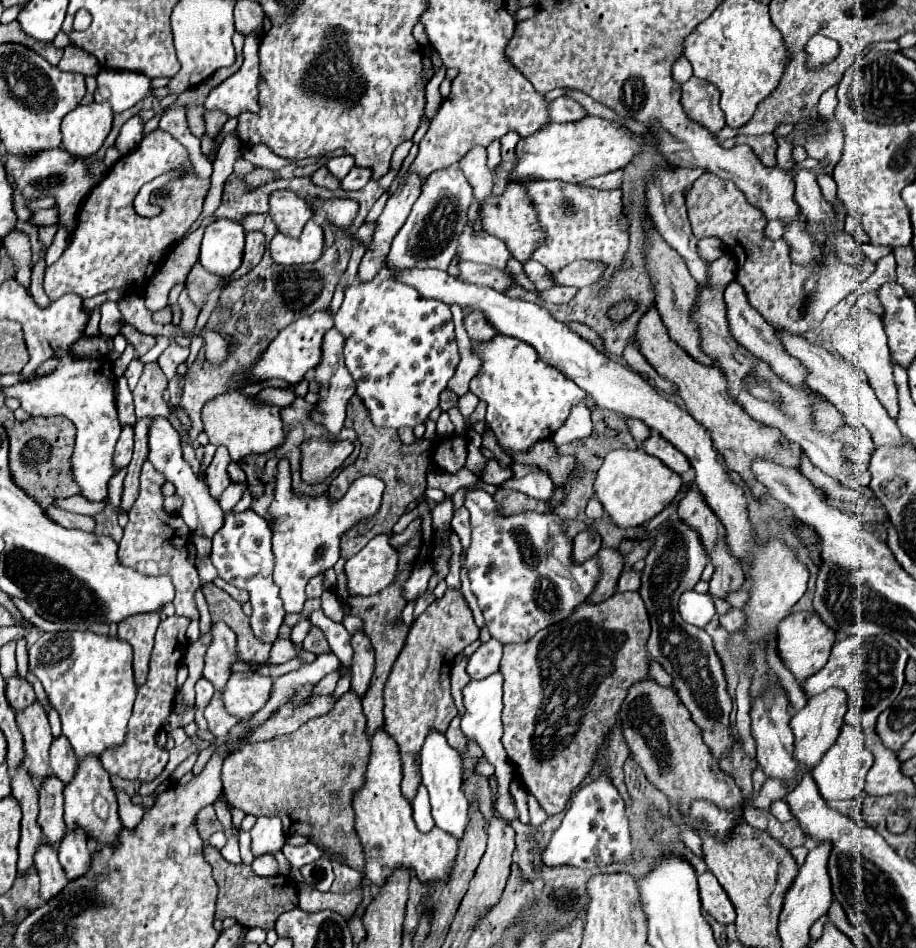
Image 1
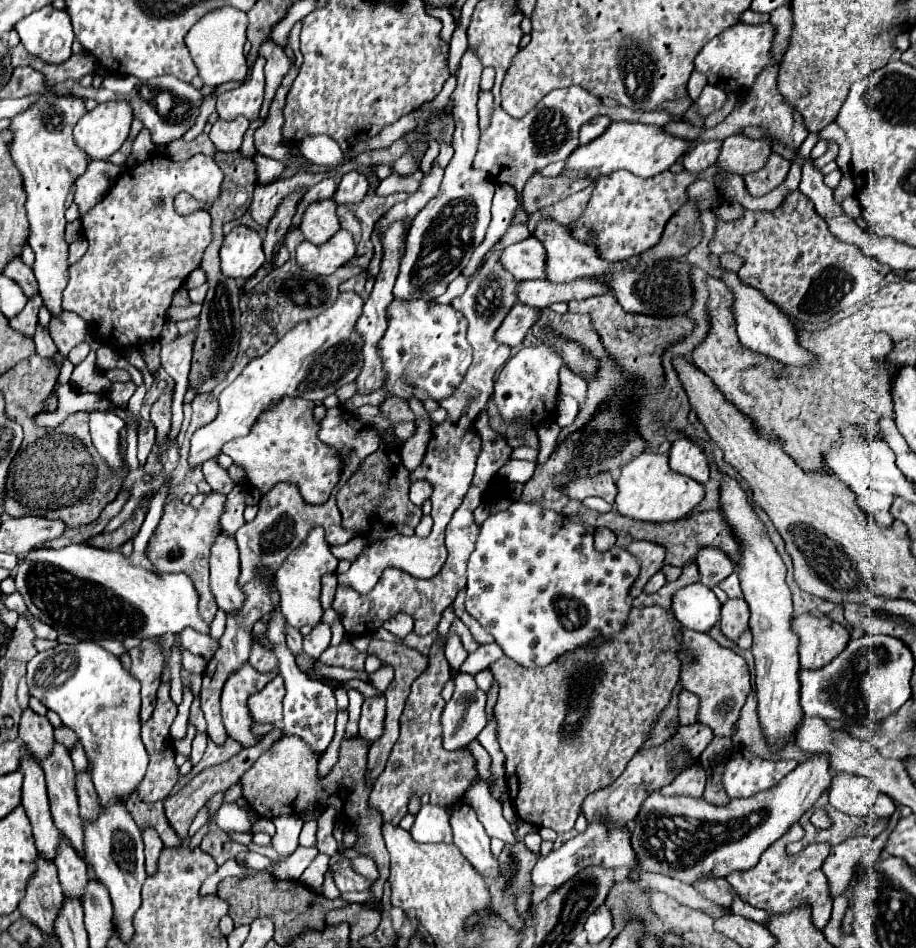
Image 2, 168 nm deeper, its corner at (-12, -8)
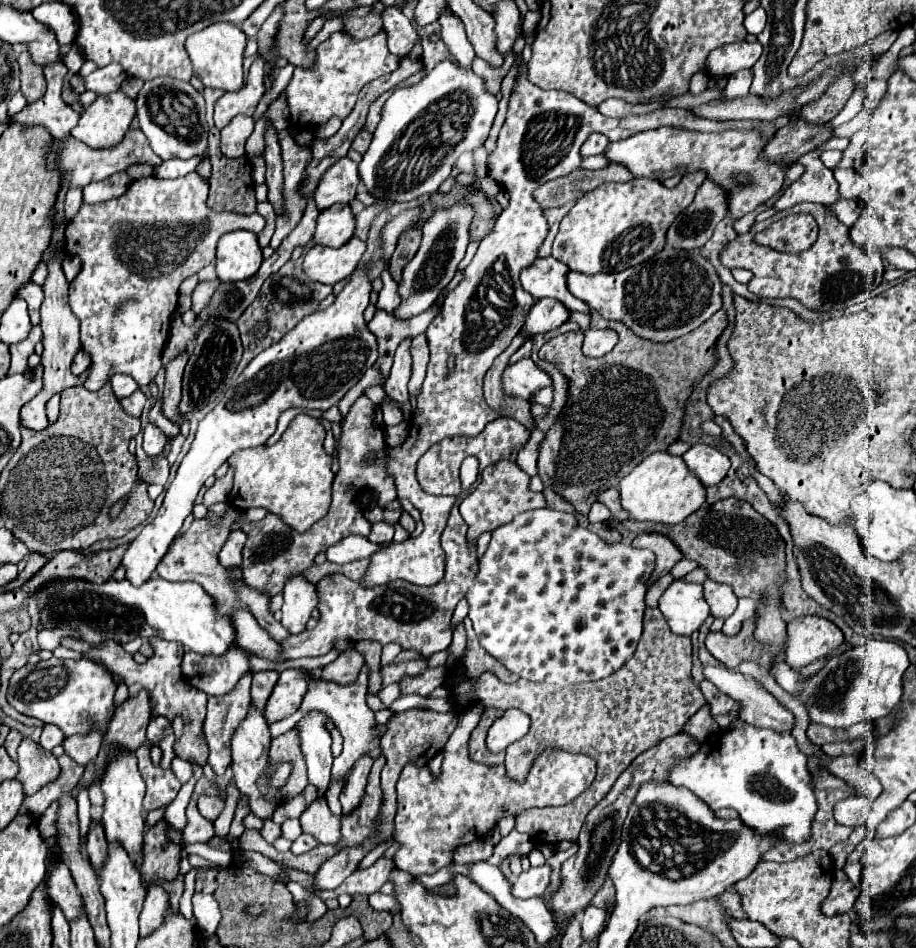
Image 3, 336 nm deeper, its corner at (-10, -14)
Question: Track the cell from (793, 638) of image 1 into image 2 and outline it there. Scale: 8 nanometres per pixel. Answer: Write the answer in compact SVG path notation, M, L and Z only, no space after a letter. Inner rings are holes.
M806 612L792 620L792 632L800 638L800 668L818 670L832 662L850 640L848 630L822 612Z

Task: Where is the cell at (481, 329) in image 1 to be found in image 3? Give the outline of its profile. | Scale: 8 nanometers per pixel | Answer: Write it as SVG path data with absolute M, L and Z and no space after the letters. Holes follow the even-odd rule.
M538 300L530 314L526 316L522 334L526 336L534 336L534 334L544 334L548 330L554 330L558 326L562 326L566 320L570 318L570 310L558 302L558 300Z

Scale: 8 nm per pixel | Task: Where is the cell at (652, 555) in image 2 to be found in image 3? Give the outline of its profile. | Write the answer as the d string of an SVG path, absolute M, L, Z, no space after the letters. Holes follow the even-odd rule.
M646 532L646 534L638 534L632 542L634 548L648 548L656 554L656 570L650 578L650 584L658 578L668 574L676 562L680 562L684 556L682 552L678 552L678 546L674 546L674 542L664 536L664 534L656 534L656 532Z

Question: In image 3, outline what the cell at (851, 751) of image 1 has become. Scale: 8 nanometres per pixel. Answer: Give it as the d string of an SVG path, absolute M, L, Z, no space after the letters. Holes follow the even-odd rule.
M850 796L846 800L840 800L834 806L834 818L842 826L850 826L850 828L862 826L862 824L866 824L870 806L872 806L870 800L866 800L862 796Z

